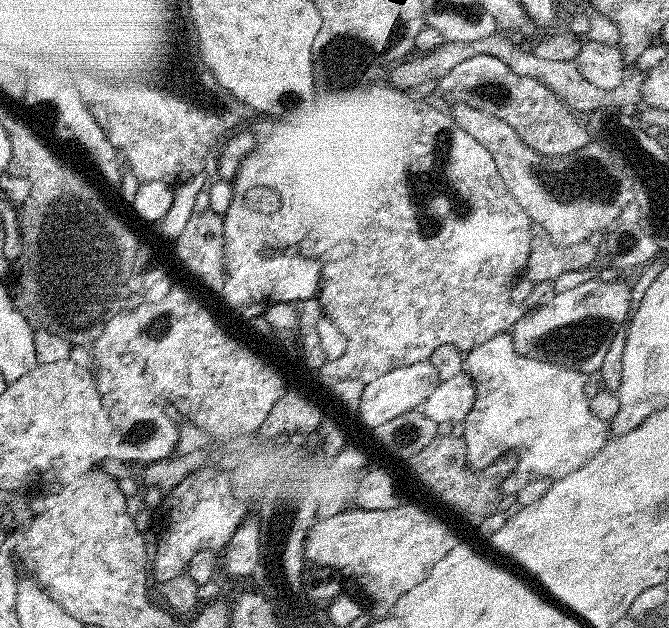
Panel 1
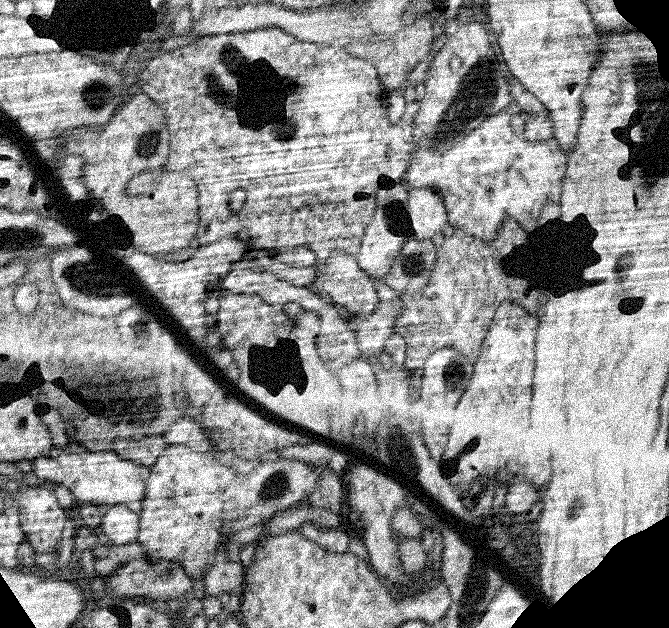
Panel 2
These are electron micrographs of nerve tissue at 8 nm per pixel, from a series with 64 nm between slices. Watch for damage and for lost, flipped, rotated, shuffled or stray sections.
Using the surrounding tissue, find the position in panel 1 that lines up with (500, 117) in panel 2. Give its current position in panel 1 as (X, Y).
(581, 372)

